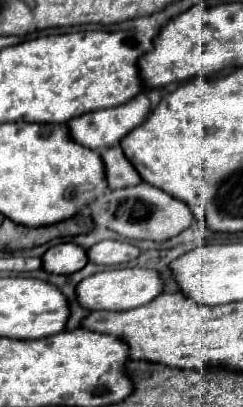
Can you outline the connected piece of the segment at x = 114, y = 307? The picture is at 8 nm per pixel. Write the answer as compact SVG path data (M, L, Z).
M112 269L112 271L100 271L86 279L82 279L76 285L76 299L78 303L88 311L128 311L134 307L140 307L144 303L150 303L154 297L162 293L162 281L156 271L150 269Z

